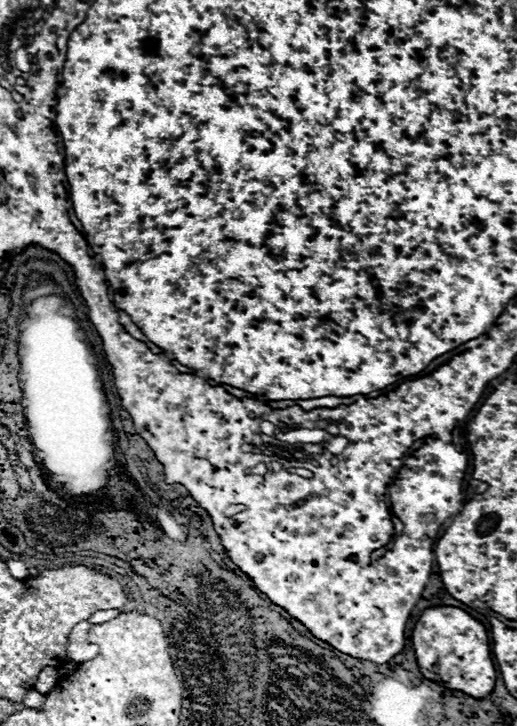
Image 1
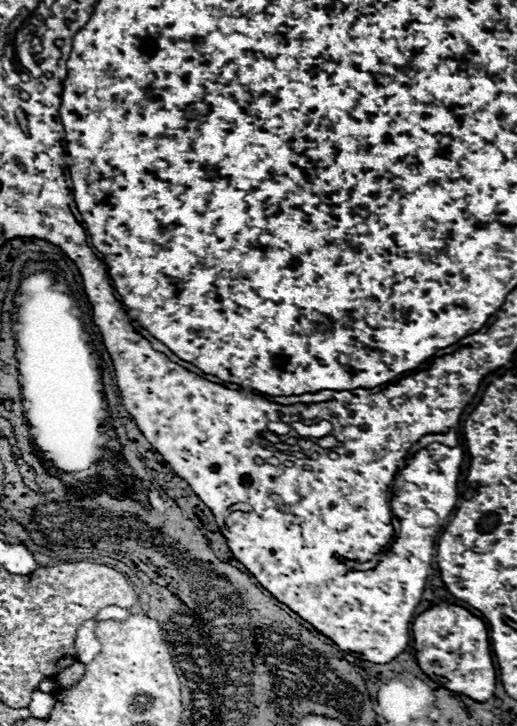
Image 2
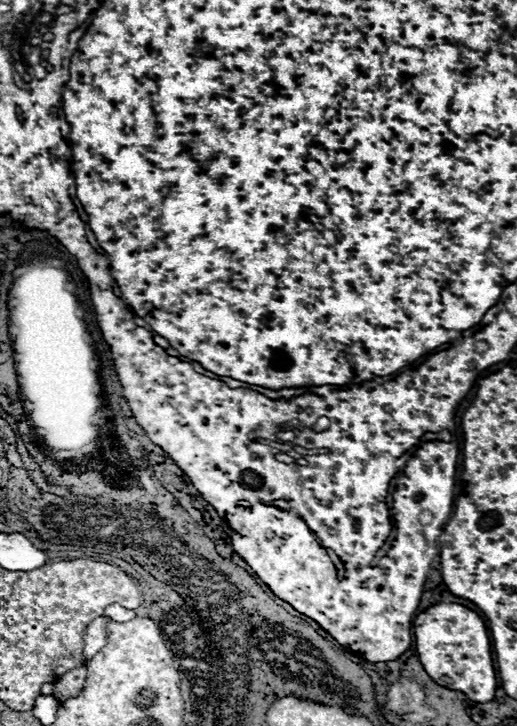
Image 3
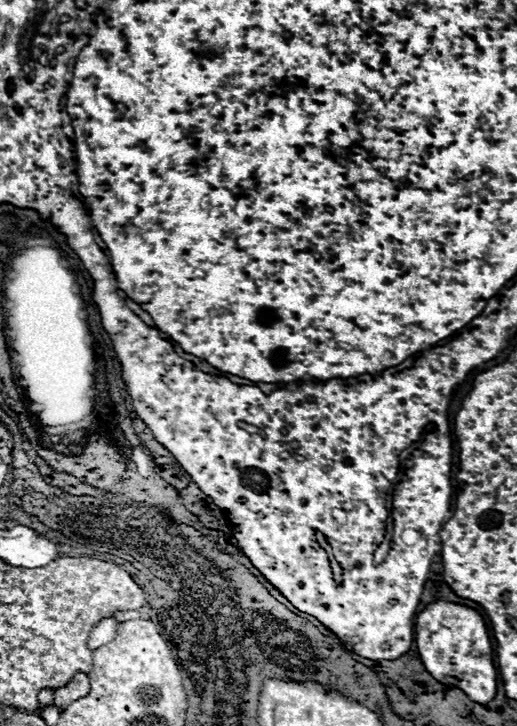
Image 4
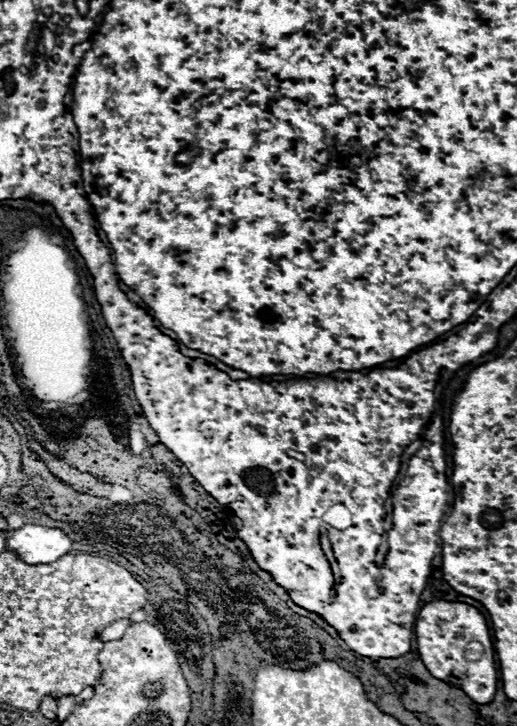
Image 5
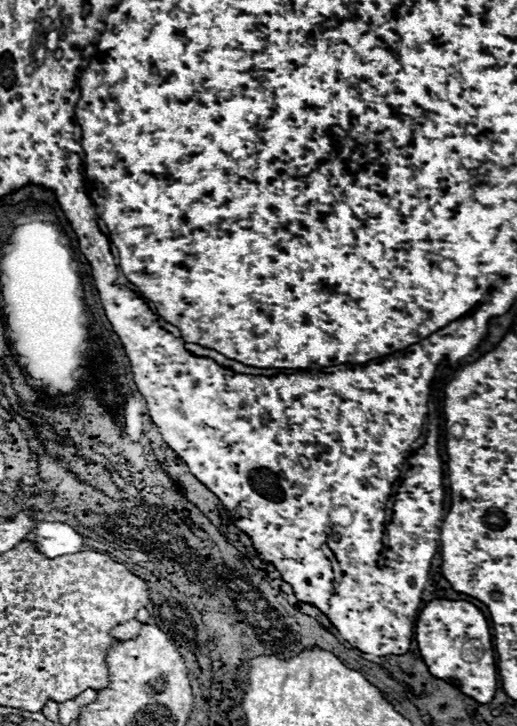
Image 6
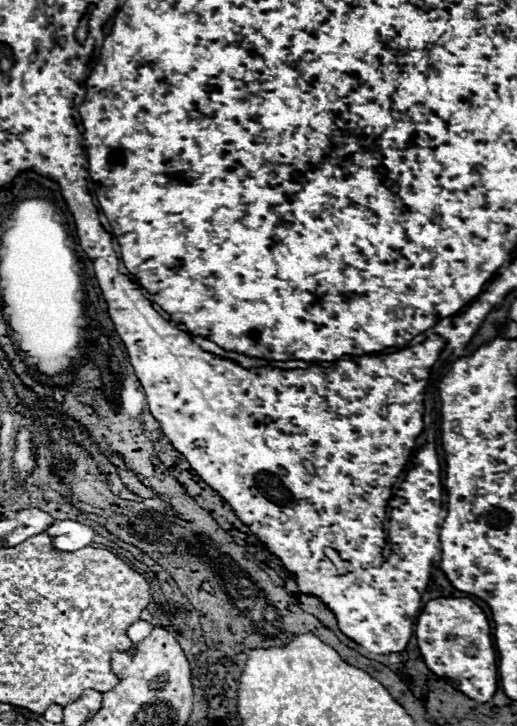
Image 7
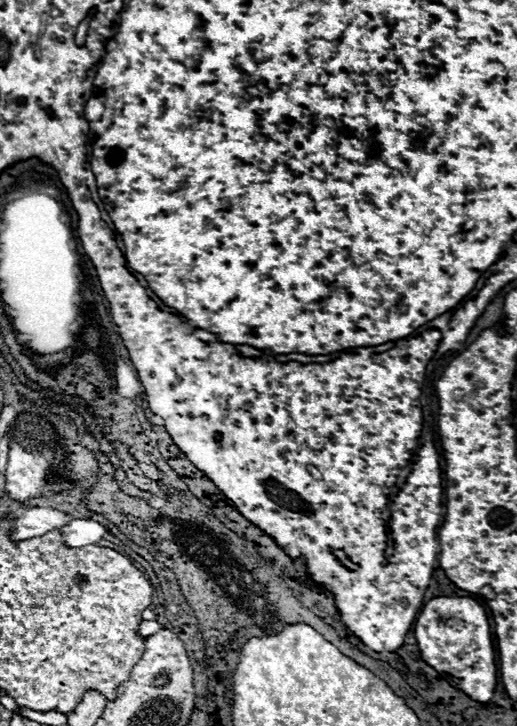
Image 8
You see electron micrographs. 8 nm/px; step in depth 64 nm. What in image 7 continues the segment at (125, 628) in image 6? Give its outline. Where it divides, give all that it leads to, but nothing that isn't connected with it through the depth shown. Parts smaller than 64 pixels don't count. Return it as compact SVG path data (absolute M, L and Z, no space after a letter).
M138 620L138 622L134 622L134 624L128 628L128 636L130 636L132 642L140 642L140 640L144 640L144 638L152 632L152 628L154 628L154 624L144 622L144 620Z

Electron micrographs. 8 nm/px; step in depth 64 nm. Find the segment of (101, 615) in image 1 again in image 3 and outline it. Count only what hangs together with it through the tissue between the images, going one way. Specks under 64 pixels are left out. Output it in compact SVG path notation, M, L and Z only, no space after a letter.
M118 604L108 606L103 615L115 622L127 622L136 617L135 611L123 608Z

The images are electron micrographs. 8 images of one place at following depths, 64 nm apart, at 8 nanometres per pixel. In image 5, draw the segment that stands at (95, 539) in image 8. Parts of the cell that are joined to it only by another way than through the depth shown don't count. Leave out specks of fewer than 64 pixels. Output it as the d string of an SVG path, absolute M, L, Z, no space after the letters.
M26 524L8 538L8 550L18 552L26 562L52 562L72 550L72 540L62 528Z

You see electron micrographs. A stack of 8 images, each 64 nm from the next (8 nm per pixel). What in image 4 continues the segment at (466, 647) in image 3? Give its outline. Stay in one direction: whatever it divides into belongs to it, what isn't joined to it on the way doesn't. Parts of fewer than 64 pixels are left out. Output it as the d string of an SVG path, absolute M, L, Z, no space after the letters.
M442 600L432 602L416 616L414 632L420 660L438 682L464 690L464 694L478 704L488 704L496 696L498 672L492 660L494 650L488 626L474 608Z

